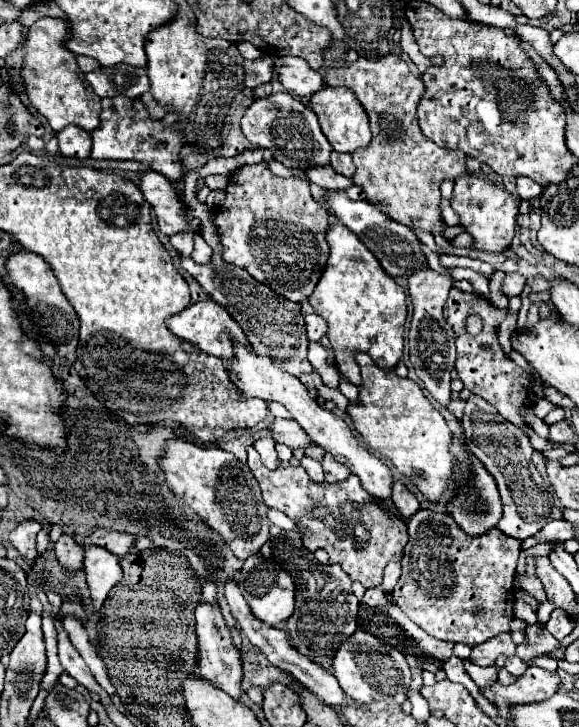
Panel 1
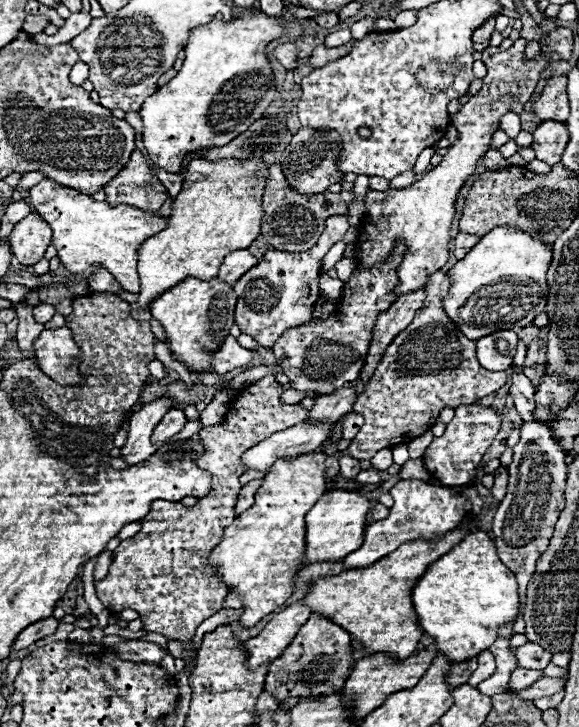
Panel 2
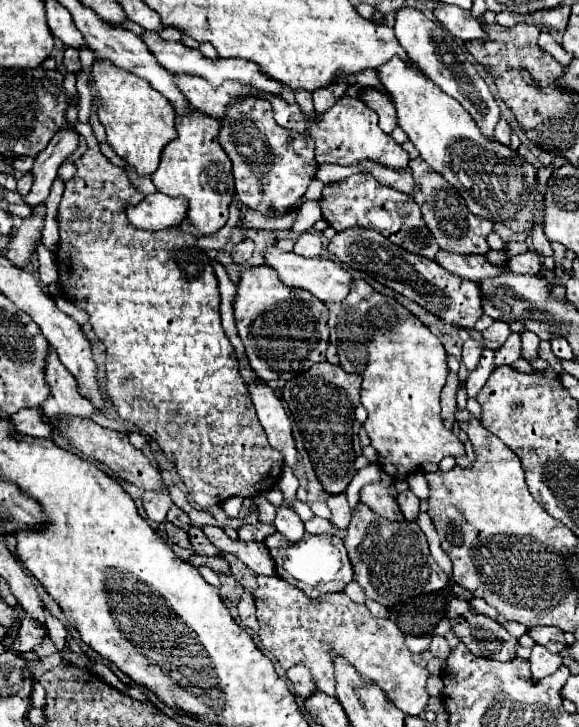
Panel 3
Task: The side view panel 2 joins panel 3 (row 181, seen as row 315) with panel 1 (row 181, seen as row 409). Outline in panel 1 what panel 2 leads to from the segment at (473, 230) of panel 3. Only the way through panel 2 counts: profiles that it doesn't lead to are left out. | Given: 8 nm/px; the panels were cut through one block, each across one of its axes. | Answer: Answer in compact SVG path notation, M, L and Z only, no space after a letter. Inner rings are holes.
M388 54L374 62L358 58L352 66L328 66L326 84L350 88L370 118L372 142L368 148L352 154L356 164L352 182L360 186L368 202L386 216L430 234L442 234L448 224L442 222L440 184L446 178L456 180L456 176L468 172L466 154L440 148L422 134L418 124L418 104L426 92L422 78L414 76L404 60Z

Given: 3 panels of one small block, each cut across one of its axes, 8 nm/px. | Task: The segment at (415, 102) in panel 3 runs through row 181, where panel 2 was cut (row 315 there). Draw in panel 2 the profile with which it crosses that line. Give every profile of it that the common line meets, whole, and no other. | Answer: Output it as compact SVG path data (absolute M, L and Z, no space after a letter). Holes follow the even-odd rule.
M498 226L450 270L450 290L444 296L444 312L468 340L478 340L498 330L530 326L544 312L548 286L546 270L552 262L552 248L526 232Z

